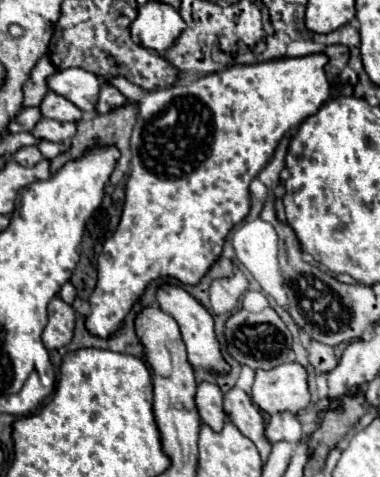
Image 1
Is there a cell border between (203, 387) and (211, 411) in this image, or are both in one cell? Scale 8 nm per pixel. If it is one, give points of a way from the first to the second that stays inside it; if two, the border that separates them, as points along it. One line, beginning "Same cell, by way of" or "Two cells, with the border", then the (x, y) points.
Same cell, by way of (210, 409)

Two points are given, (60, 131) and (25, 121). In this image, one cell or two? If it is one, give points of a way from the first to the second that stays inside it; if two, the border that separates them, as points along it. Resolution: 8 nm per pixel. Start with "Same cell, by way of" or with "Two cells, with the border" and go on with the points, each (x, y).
Two cells, with the border (32, 133), (32, 130), (36, 127), (36, 124), (40, 122), (40, 120), (42, 120), (43, 117)

